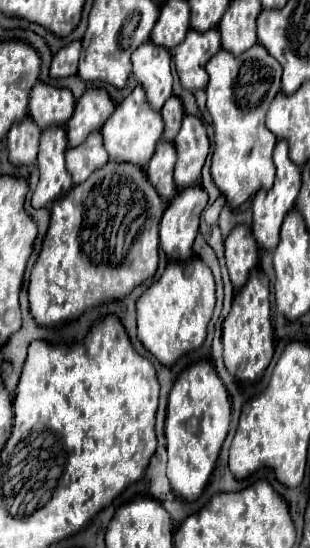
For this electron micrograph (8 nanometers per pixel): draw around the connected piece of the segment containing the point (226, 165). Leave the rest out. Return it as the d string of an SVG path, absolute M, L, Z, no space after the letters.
M256 43L242 55L232 55L220 49L212 61L208 61L206 69L210 75L206 87L208 111L212 115L216 139L216 151L212 155L212 179L226 195L228 203L232 207L238 207L260 187L268 189L268 185L274 181L272 151L276 137L270 129L266 129L264 115L280 91L282 67L264 49L264 45Z

